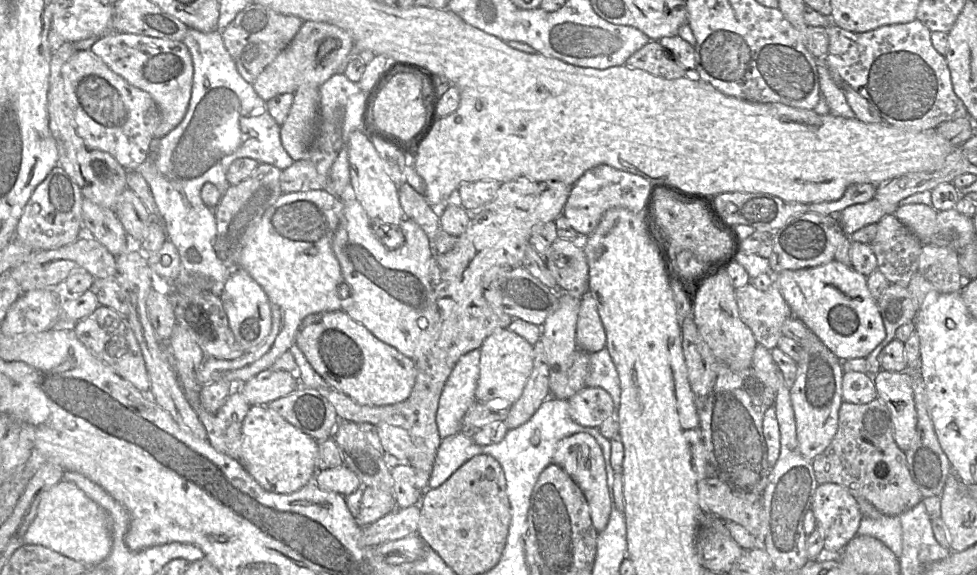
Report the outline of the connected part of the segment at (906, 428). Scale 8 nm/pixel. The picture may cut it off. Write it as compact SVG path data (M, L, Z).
M880 370L873 378L877 399L883 402L893 424L896 445L906 452L912 445L917 425L911 373Z

